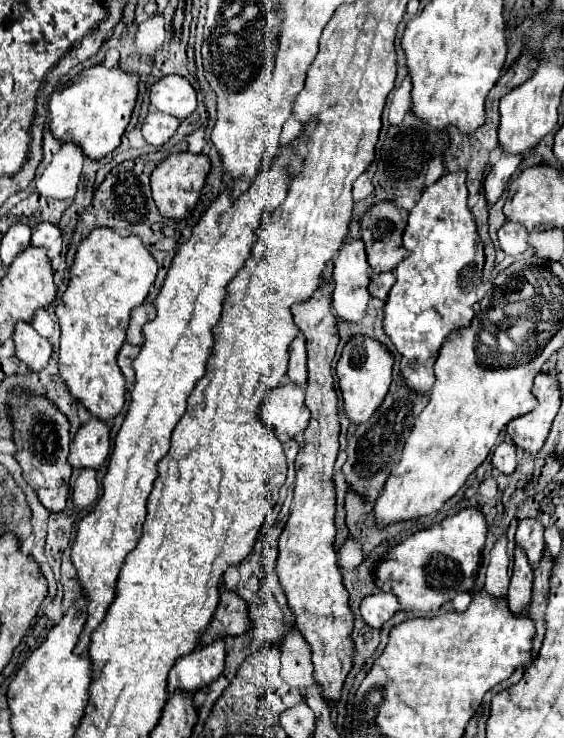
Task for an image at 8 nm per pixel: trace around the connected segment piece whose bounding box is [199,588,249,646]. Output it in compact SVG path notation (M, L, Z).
M221 588L221 602L213 614L213 620L209 628L201 634L199 644L209 646L217 638L225 636L241 636L249 630L249 612L243 598L239 598L235 592L227 592Z

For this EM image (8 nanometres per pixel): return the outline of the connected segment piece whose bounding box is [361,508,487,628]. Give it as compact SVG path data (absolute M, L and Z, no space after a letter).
M465 508L427 530L411 534L401 544L387 550L375 572L375 584L383 592L375 592L361 602L363 622L371 628L381 628L399 610L399 602L403 610L437 612L459 592L469 592L475 586L477 568L485 548L485 536L487 520L483 512L477 508Z

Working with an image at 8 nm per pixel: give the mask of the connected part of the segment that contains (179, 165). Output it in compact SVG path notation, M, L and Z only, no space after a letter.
M181 152L181 154L171 154L169 158L165 158L151 174L153 200L159 208L159 212L171 220L187 218L201 196L207 174L209 174L209 158L205 154Z

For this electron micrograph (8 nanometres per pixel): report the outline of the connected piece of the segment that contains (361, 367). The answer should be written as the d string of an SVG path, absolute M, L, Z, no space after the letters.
M355 334L351 342L345 344L335 372L339 378L347 418L353 424L363 424L367 422L367 418L371 418L371 414L375 414L375 410L383 404L383 398L387 396L387 390L393 382L393 354L381 342Z

